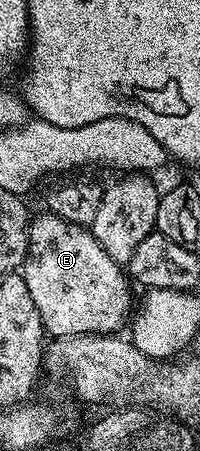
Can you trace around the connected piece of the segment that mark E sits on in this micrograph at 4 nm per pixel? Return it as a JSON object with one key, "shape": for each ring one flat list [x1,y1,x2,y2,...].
{"shape":[[42,212,38,218,36,215,29,223,29,251,25,257,23,277,31,291,31,300,35,300,35,308,39,308,46,335,53,338,80,334,116,335,120,331,117,329,130,321,135,306,133,294,129,291,130,275,123,269,122,263,107,256,103,244,95,240,92,229,76,226,48,212]]}

